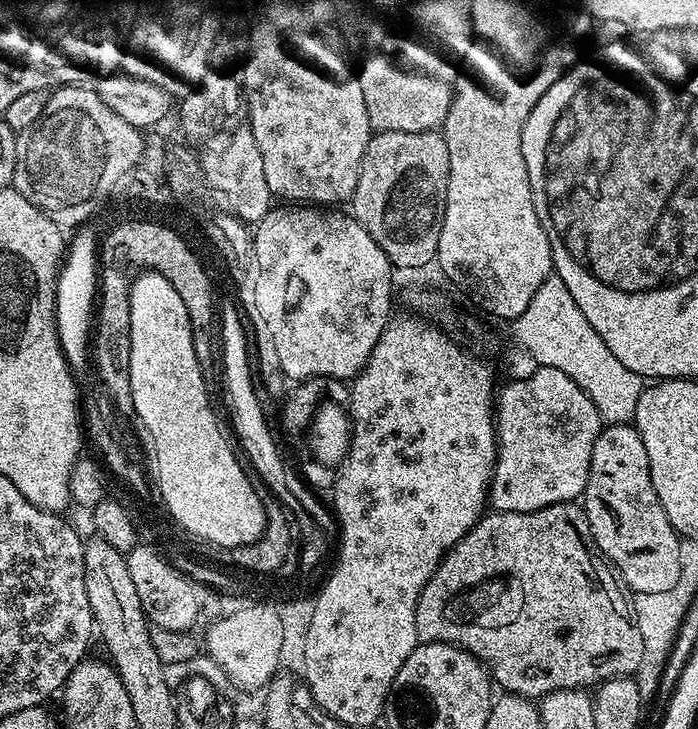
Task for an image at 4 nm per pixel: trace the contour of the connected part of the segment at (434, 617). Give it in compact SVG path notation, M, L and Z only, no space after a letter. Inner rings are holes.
M579 503L555 504L533 512L492 510L481 516L479 522L445 554L444 561L436 567L436 573L430 578L430 582L426 582L426 586L420 591L416 603L416 639L426 644L453 644L455 648L464 648L488 669L493 681L499 687L501 684L505 693L514 696L539 698L547 692L563 688L584 690L589 687L587 684L599 686L605 680L613 680L619 676L635 677L642 663L642 635L636 628L635 619L630 615L629 606L627 608L624 605L620 588L622 589L621 581L594 542L594 534L590 534L590 522Z

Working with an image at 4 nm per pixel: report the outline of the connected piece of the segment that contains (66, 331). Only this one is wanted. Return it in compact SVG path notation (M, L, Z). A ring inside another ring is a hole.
M84 226L80 235L68 242L59 278L56 280L56 329L68 367L78 374L84 374L92 368L92 362L84 359L84 338L88 317L94 312L98 294L98 269L92 264L94 251L94 236L90 229Z

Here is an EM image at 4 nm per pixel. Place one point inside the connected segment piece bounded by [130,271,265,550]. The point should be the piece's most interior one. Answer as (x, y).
(200, 481)

